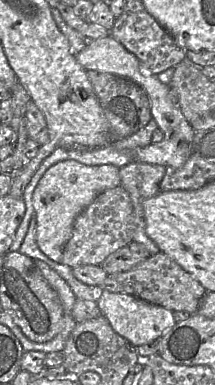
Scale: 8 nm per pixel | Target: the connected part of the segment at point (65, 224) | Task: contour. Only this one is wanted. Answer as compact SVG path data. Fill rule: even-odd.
M68 159L50 166L39 180L32 198L39 249L51 260L61 263L63 248L71 238L76 217L100 193L120 184L119 168L111 164L89 166Z

